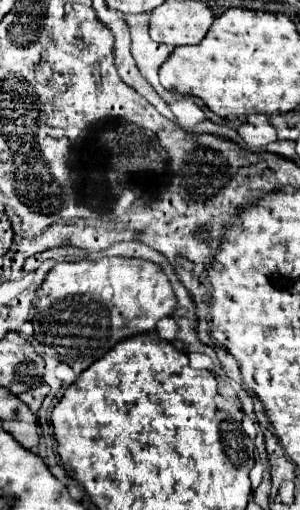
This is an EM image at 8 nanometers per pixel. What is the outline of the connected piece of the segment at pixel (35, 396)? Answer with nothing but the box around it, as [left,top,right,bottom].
[20,383,50,415]

